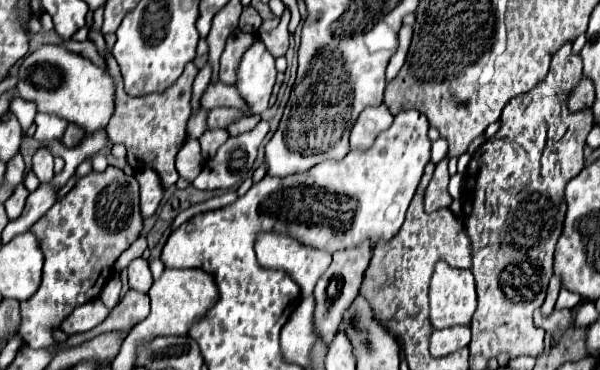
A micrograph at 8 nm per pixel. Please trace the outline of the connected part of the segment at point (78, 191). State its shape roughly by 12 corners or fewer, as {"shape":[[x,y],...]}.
{"shape":[[82,177],[32,225],[44,253],[18,333],[52,331],[98,297],[142,233],[138,181]]}

